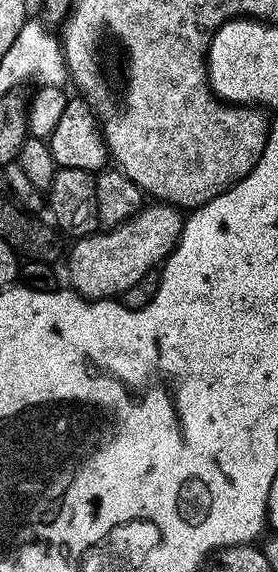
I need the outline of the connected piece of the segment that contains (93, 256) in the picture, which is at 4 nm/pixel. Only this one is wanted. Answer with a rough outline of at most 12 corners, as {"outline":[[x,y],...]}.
{"outline":[[148,203],[73,240],[69,286],[119,298],[168,260],[185,214]]}

